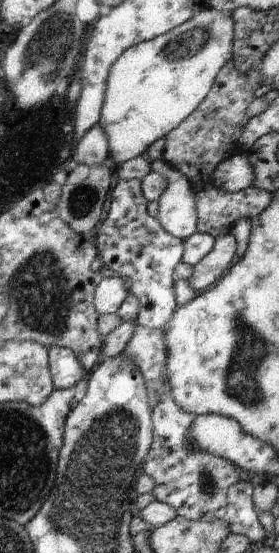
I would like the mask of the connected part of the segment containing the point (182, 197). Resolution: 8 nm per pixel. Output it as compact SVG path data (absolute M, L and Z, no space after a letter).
M162 157L151 162L150 167L152 172L160 173L166 181L164 193L158 197L158 221L170 235L188 239L196 232L198 223L192 183Z

